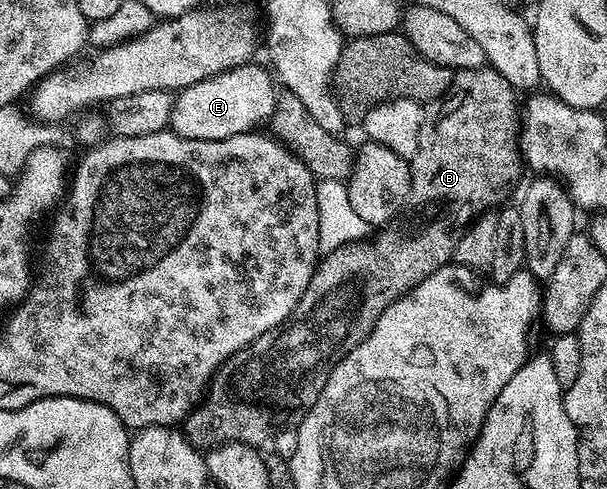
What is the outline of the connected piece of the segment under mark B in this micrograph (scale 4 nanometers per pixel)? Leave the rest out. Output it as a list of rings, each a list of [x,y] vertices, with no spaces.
[[[491,66],[484,67],[468,67],[465,71],[456,72],[453,76],[453,83],[447,89],[447,93],[440,99],[434,99],[432,103],[425,107],[425,116],[419,125],[419,149],[413,154],[409,172],[411,173],[411,185],[409,186],[409,194],[405,207],[405,212],[398,219],[390,218],[384,224],[385,228],[372,237],[366,238],[359,243],[344,243],[339,249],[328,252],[318,262],[317,268],[313,271],[311,281],[307,285],[307,289],[303,293],[303,297],[299,297],[299,301],[287,318],[279,324],[275,329],[271,329],[267,333],[263,333],[263,337],[259,337],[253,343],[235,353],[226,363],[221,366],[213,380],[209,382],[209,386],[201,400],[193,412],[183,421],[183,434],[194,447],[198,449],[208,449],[216,447],[219,443],[248,443],[250,445],[260,444],[260,439],[264,437],[265,430],[272,421],[275,428],[281,429],[286,425],[296,425],[311,409],[311,405],[315,405],[315,401],[319,397],[319,393],[323,393],[323,385],[327,385],[327,377],[331,373],[333,366],[339,362],[347,353],[351,353],[351,349],[355,349],[357,343],[361,343],[371,333],[371,329],[375,325],[375,321],[379,321],[379,317],[383,313],[383,309],[387,309],[396,299],[406,295],[415,285],[419,285],[419,281],[423,281],[427,277],[431,277],[431,273],[435,273],[440,267],[446,266],[452,260],[453,250],[459,241],[459,237],[473,224],[474,219],[482,213],[492,212],[494,209],[500,208],[506,202],[505,199],[513,191],[513,186],[521,179],[521,167],[523,171],[523,160],[521,157],[521,116],[519,110],[518,92],[511,86],[501,74]]]

